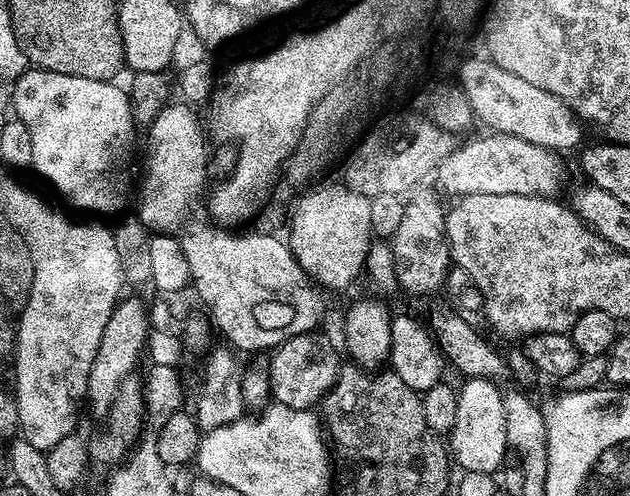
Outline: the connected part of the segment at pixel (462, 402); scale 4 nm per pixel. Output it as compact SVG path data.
M473 378L466 379L464 383L457 392L457 412L449 432L449 452L462 471L492 475L504 465L503 458L507 453L507 433L504 430L506 403L492 379Z

